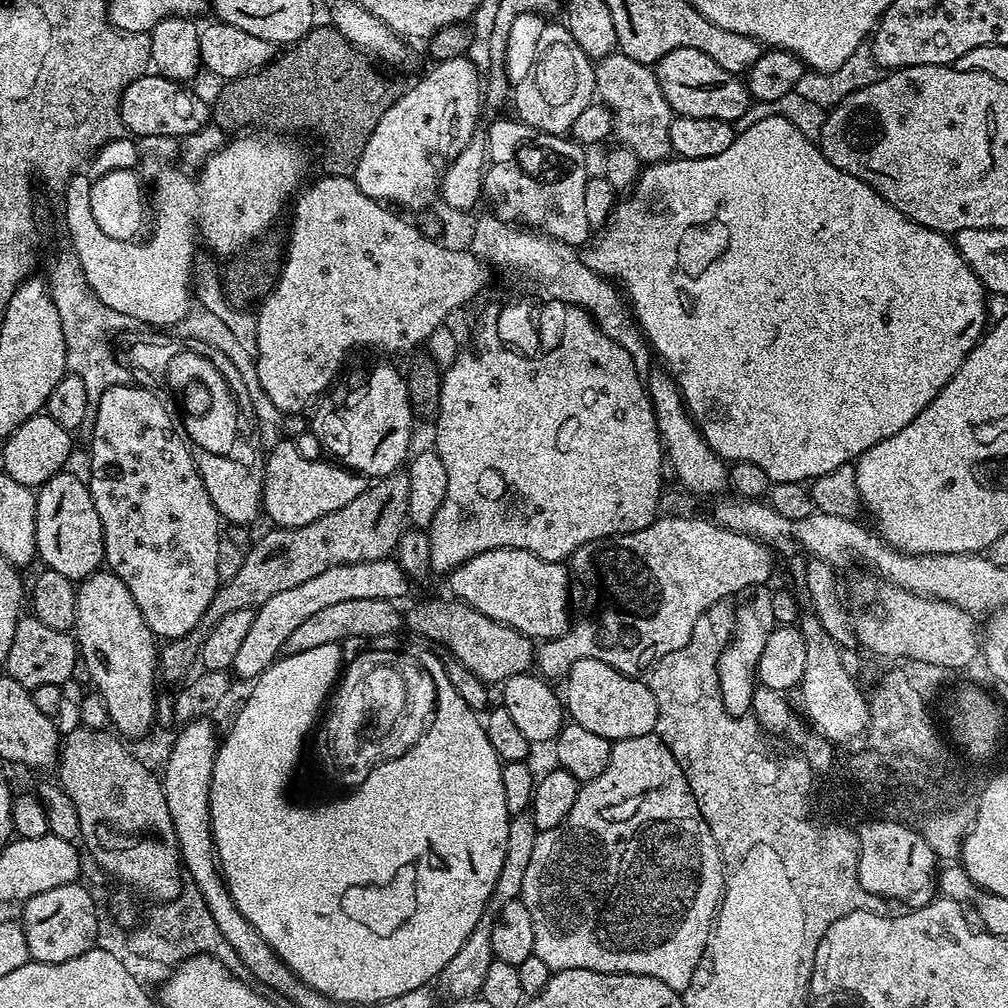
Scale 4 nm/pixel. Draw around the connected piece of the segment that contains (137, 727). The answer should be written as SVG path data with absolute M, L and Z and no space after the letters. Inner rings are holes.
M101 570L79 581L76 590L74 639L78 645L78 655L86 660L95 691L106 702L111 727L124 738L141 738L147 735L152 730L158 699L158 640L153 636L150 626L146 626L146 618L142 618L142 610L138 610L138 602L134 602L134 594L130 594L122 578L118 578L113 572Z

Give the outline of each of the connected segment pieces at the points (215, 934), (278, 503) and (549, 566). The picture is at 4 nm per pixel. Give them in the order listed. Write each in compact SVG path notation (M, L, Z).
M185 887L172 900L165 900L153 908L156 909L145 918L144 924L131 929L128 950L132 955L152 964L167 966L175 966L189 956L206 955L214 957L227 968L236 970L241 967L238 954L234 954L230 942L222 938L218 926L214 926L214 918L210 918L210 910L206 910L206 902L202 902L202 894L198 894L196 888Z
M281 442L271 445L264 461L262 512L265 517L269 516L273 520L272 524L276 528L302 527L322 518L327 512L341 510L342 506L358 498L368 486L369 481L360 473L324 458L304 458L295 443Z
M499 548L486 550L486 554L478 554L462 566L458 566L450 573L452 580L451 595L457 600L464 601L474 610L488 615L490 619L512 627L526 637L536 642L553 640L568 629L570 615L568 616L568 580L570 572L563 563L543 560L532 552L521 548Z

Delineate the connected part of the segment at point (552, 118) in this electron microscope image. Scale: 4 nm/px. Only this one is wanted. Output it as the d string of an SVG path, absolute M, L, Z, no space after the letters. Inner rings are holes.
M563 23L548 24L541 30L540 37L536 40L536 57L533 58L528 73L517 84L515 81L514 100L515 96L515 115L534 128L537 133L548 133L552 136L571 133L574 118L578 118L578 114L582 114L582 110L586 110L586 106L593 103L596 96L596 69L593 61L589 60L586 54L582 54L578 42L570 38L568 29Z

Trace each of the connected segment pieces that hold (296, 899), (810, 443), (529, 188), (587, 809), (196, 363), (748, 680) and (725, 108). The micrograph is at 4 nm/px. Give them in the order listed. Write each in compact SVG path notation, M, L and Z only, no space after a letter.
M327 644L326 646L314 646L314 650L302 650L298 654L290 654L289 656L281 655L279 658L273 660L272 665L261 676L256 677L254 683L251 685L251 688L253 687L252 693L245 698L244 705L241 706L240 713L236 716L236 721L231 721L230 727L234 729L234 736L225 735L219 741L216 750L214 768L212 770L212 777L210 778L208 813L212 819L212 837L214 838L214 846L216 847L216 858L220 861L220 873L222 873L224 880L228 883L230 898L234 898L234 906L238 906L242 918L246 918L246 922L250 922L250 926L254 926L254 930L258 930L258 934L262 934L262 938L266 938L268 945L276 951L278 958L282 958L282 962L286 962L288 969L299 980L306 982L306 986L310 986L314 990L326 994L331 1000L354 1002L358 1006L364 1006L364 1004L376 1006L386 998L395 998L397 994L406 994L406 990L418 990L419 988L431 985L439 977L440 971L446 966L446 962L450 962L450 958L454 958L454 954L458 954L458 950L462 950L466 938L470 938L470 930L474 930L474 926L478 923L478 918L482 918L482 910L486 910L486 906L493 899L492 891L495 890L496 883L499 882L500 875L504 872L504 859L508 856L508 823L510 823L510 817L506 810L506 794L502 791L502 761L498 758L498 754L494 754L494 746L490 746L490 738L486 738L486 730L484 729L481 717L474 710L470 710L470 706L466 706L462 694L458 694L458 690L454 690L454 682L450 682L450 674L446 674L446 666L443 659L439 655L437 657L432 656L429 660L426 660L426 667L436 687L436 707L426 725L426 731L417 738L416 743L412 747L406 749L398 758L394 758L394 763L388 765L388 768L376 772L376 776L372 776L372 780L368 780L368 784L365 784L363 790L359 791L358 794L351 794L350 800L345 804L331 804L331 806L328 806L326 803L316 802L313 808L299 808L298 805L291 804L288 801L287 794L284 793L284 791L289 791L290 788L290 785L286 782L286 777L288 777L288 768L292 768L292 760L296 760L296 755L298 755L300 736L304 736L304 728L308 728L308 720L312 720L312 712L325 707L330 693L338 683L338 677L342 672L341 645Z
M784 117L763 118L762 121L754 124L749 132L737 133L736 140L730 142L728 149L722 150L722 154L714 154L714 158L698 158L697 160L669 158L661 160L659 164L647 165L640 172L636 183L632 185L627 195L629 196L625 200L624 197L617 199L616 207L612 209L612 215L608 217L608 223L599 229L597 236L600 237L597 238L596 245L594 245L594 240L591 247L587 249L589 252L583 253L584 261L590 266L590 270L594 270L598 275L605 278L617 276L625 284L622 292L632 309L636 323L644 333L644 338L648 341L652 352L657 357L661 356L664 359L665 365L663 364L663 367L668 375L675 380L676 385L680 387L684 405L692 415L696 429L704 435L710 447L726 462L745 460L746 462L754 462L754 466L762 466L762 470L766 470L772 484L811 482L819 478L820 475L829 474L838 466L853 463L863 452L870 450L870 446L874 446L878 442L898 434L898 430L910 426L910 422L914 422L914 418L918 418L918 414L922 414L922 410L926 410L926 406L930 406L932 399L952 381L952 375L962 366L964 359L972 353L973 346L980 343L986 331L984 320L989 319L986 289L983 282L974 274L974 270L970 270L970 266L964 261L962 254L958 254L955 243L945 233L935 232L910 218L906 218L906 214L902 214L902 210L898 210L893 204L886 202L886 198L882 198L882 194L875 192L869 184L838 170L838 166L831 164L820 153L819 147L804 136L802 130L791 125Z
M514 162L499 165L498 172L500 172L498 215L501 220L527 226L529 229L544 233L545 236L553 236L555 240L573 246L589 243L588 235L593 231L586 218L586 182L590 175L590 168L578 166L562 182L548 185L536 184L536 181L528 180Z
M653 734L615 741L606 770L598 778L581 783L578 798L574 798L574 806L570 814L566 814L564 823L554 826L554 830L536 832L534 838L536 841L528 852L528 865L524 868L524 877L520 880L518 892L519 899L523 900L526 910L530 910L530 918L534 921L534 954L542 958L542 962L546 962L546 966L550 966L553 972L625 972L658 978L658 982L666 982L666 986L683 993L708 948L708 938L712 935L716 909L720 907L726 877L720 847L714 842L714 834L710 834L710 826L706 826L702 818L702 810L698 810L698 802L694 802L694 794L688 791L686 774L682 774L682 766L678 766L674 754L670 754L659 736Z
M195 350L188 352L177 351L164 367L164 374L169 386L182 396L182 404L185 410L192 416L204 416L208 418L188 418L182 428L187 439L195 446L208 448L208 450L228 450L234 434L234 408L233 402L237 401L235 393L229 384L222 378L221 372L208 360L207 356L199 355Z
M762 584L746 586L738 594L740 606L736 610L736 633L733 634L729 644L727 641L721 647L718 658L718 686L722 694L724 709L731 716L746 716L753 711L752 699L758 685L756 667L762 650L766 647L766 638L773 628L777 627L774 605L770 603L772 594L773 589Z
M670 50L670 54L654 65L654 71L662 88L662 98L666 98L675 115L733 122L749 108L747 83L737 73L722 70L722 66L718 66L710 54L702 54L702 50Z

